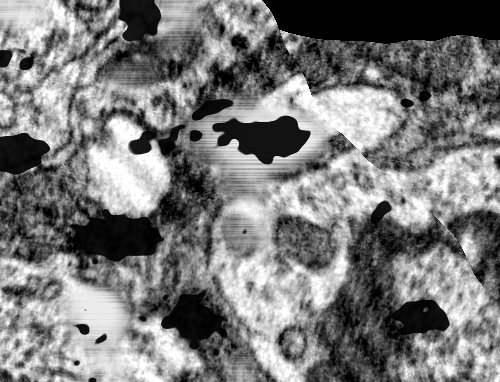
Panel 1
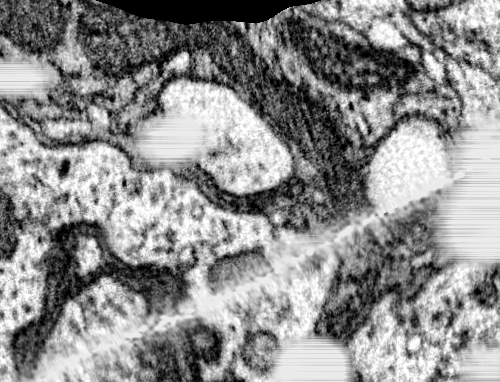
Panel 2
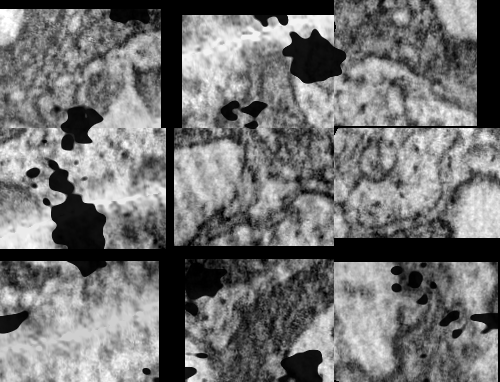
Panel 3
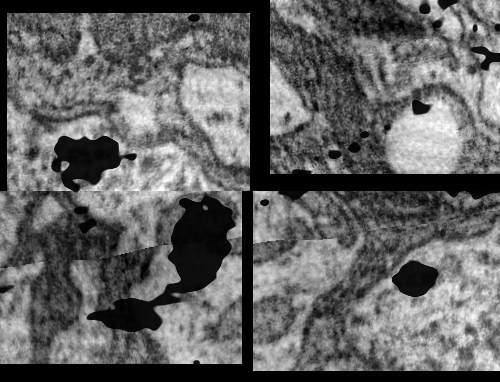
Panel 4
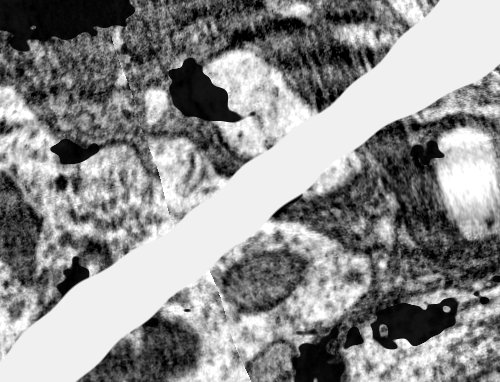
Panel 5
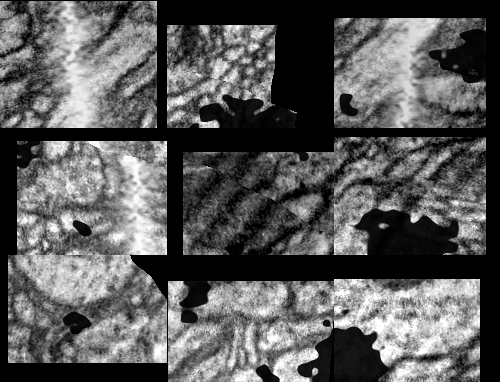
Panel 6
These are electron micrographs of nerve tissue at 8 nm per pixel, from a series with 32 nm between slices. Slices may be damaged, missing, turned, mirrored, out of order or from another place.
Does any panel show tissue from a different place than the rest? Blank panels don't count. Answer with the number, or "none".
6

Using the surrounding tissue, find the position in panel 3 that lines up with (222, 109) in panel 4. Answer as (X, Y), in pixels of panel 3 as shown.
(190, 193)

